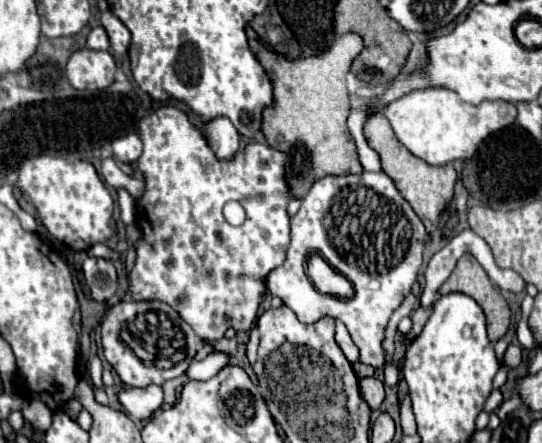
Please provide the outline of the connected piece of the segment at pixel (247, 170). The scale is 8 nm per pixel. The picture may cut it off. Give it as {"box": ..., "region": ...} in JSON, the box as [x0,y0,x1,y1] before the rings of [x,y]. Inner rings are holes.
{"box":[129,106,291,342],"region":[[[163,106],[159,110],[155,110],[153,114],[141,118],[139,122],[139,134],[141,134],[141,142],[143,142],[143,154],[141,158],[137,160],[137,168],[145,174],[145,184],[147,184],[147,190],[143,194],[143,198],[137,200],[137,224],[141,228],[141,238],[139,242],[135,244],[135,250],[137,250],[137,260],[135,260],[135,266],[129,274],[129,292],[131,292],[131,298],[133,300],[161,300],[161,302],[167,302],[175,312],[179,312],[179,316],[189,324],[193,326],[195,334],[207,342],[213,342],[213,340],[221,340],[223,334],[227,332],[227,328],[235,328],[235,330],[249,330],[257,318],[257,310],[259,310],[259,304],[261,304],[261,294],[265,292],[265,280],[267,280],[267,274],[271,270],[275,270],[277,266],[283,264],[283,258],[285,258],[285,250],[287,250],[287,242],[289,242],[289,230],[291,230],[291,220],[287,216],[287,204],[289,204],[289,188],[287,188],[287,182],[285,182],[285,174],[283,174],[283,162],[285,162],[285,154],[279,152],[279,150],[273,150],[271,146],[267,144],[257,144],[257,142],[251,142],[245,146],[245,150],[241,150],[231,162],[219,162],[213,154],[213,150],[209,148],[207,140],[203,138],[203,134],[189,122],[187,114],[181,112],[179,108],[175,106]],[[229,200],[237,200],[245,212],[247,212],[247,218],[241,226],[231,226],[225,218],[223,218],[223,206],[229,202]]]}

